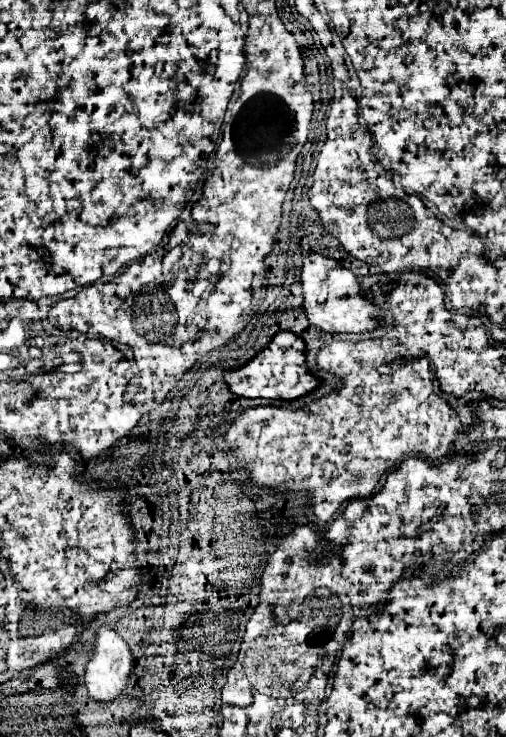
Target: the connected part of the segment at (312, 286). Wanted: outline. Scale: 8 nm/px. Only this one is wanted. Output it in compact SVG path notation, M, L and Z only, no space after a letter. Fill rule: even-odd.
M309 254L301 266L301 288L303 310L309 322L323 332L367 332L379 324L379 308L371 302L365 302L357 276L339 266L333 258Z

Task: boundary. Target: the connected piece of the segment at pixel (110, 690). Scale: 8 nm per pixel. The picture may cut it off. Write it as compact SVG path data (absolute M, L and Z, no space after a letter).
M101 624L95 632L93 656L91 656L87 670L85 670L85 684L87 684L89 696L95 700L101 700L101 702L115 700L127 686L131 662L133 662L133 658L131 658L131 650L129 650L127 642L117 634L117 630L109 628L107 624Z

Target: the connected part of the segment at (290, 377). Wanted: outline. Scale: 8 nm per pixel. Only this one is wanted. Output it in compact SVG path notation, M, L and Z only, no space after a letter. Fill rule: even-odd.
M277 332L267 348L255 354L247 364L227 370L225 382L229 390L243 398L271 398L271 400L293 400L305 396L317 388L317 380L307 372L305 366L305 344L293 332Z

